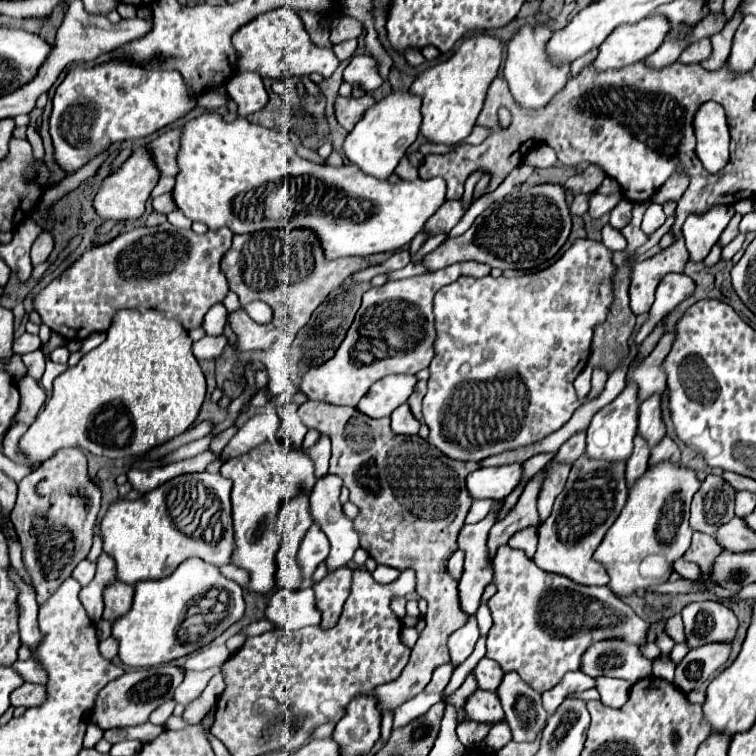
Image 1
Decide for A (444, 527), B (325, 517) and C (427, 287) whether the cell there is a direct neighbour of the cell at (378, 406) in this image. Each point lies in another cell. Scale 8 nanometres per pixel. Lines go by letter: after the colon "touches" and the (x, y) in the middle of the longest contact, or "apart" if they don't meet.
A: touches (369, 416)
B: apart
C: touches (379, 379)

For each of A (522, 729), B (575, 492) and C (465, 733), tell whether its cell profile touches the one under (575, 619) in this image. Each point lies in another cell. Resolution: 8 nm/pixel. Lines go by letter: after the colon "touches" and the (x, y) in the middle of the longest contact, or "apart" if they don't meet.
A: touches (524, 680)
B: touches (565, 575)
C: apart

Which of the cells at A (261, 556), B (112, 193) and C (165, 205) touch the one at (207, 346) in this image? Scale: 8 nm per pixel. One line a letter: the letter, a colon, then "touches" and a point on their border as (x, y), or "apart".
A: apart
B: apart
C: apart

